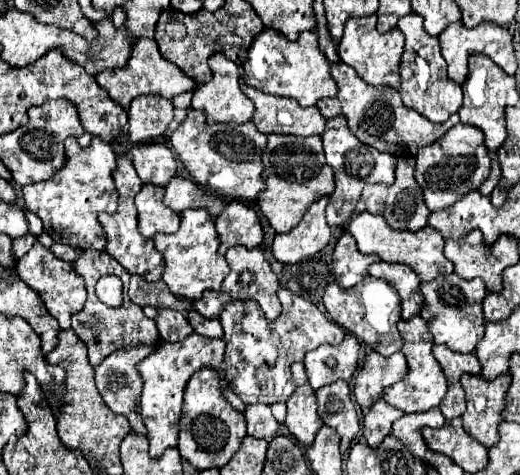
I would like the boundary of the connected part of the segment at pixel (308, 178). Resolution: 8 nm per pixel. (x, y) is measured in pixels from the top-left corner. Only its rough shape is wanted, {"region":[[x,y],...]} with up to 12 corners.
{"region":[[269,134],[257,204],[275,232],[335,188],[319,136]]}

